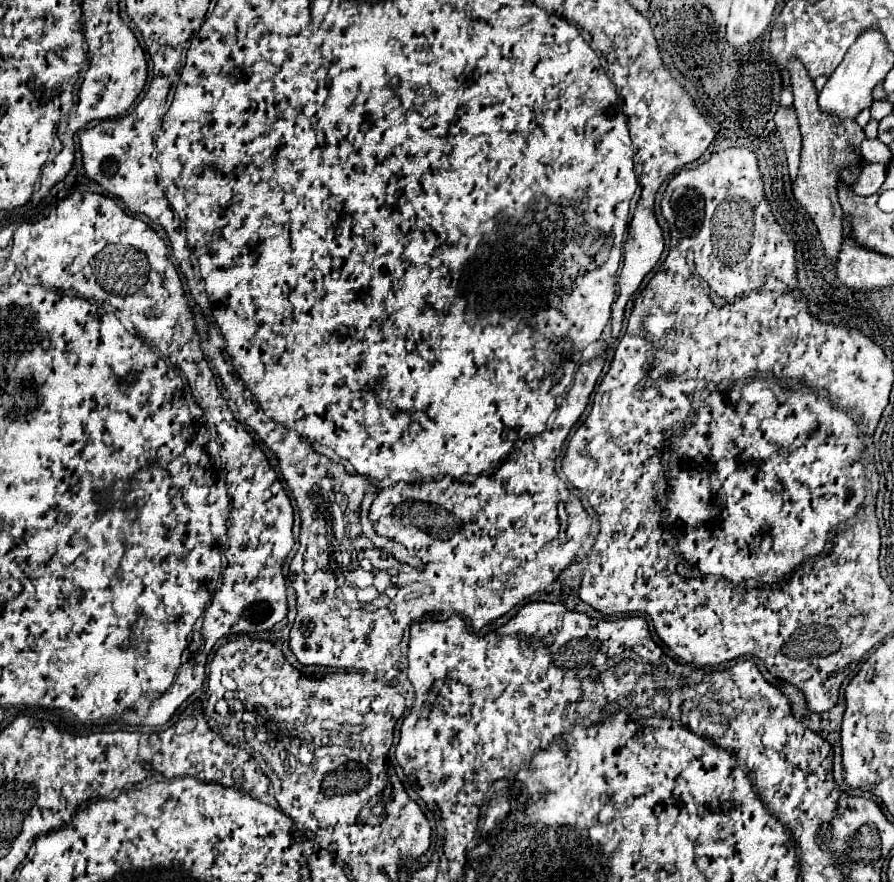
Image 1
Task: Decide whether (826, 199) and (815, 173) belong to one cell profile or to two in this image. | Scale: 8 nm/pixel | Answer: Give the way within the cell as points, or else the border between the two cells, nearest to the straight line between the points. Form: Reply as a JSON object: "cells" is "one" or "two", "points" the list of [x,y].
{"cells":"one","points":[[816,189]]}

